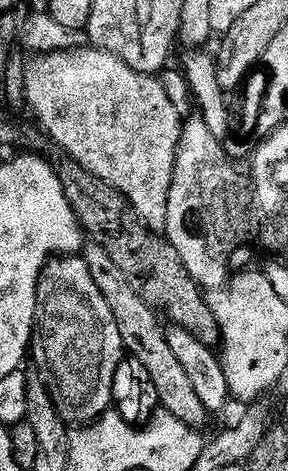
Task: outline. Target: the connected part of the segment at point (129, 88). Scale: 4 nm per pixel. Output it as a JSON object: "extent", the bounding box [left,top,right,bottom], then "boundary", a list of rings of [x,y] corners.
{"extent":[24,45,185,233],"boundary":[[[91,45],[81,47],[80,50],[75,51],[52,51],[48,54],[37,54],[35,57],[27,60],[24,68],[24,103],[26,107],[29,107],[36,114],[37,121],[35,120],[35,122],[38,124],[39,130],[43,131],[45,136],[55,146],[59,147],[65,155],[69,155],[75,163],[86,168],[91,175],[98,177],[102,181],[106,181],[114,189],[122,192],[128,198],[128,203],[132,206],[132,210],[139,215],[141,223],[148,230],[160,233],[168,227],[170,185],[176,175],[176,155],[180,151],[180,138],[183,135],[185,120],[174,109],[174,101],[167,96],[166,89],[156,75],[143,75],[142,73],[138,73],[134,69],[130,69],[130,65],[126,65],[126,61],[122,61],[118,57],[114,57],[110,53],[106,53],[100,50],[100,48]]]}

